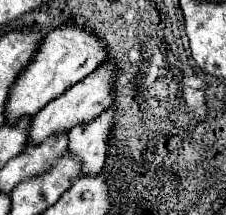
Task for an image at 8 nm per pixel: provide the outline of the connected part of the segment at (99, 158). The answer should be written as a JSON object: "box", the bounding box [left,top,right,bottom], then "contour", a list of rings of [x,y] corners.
{"box":[69,107,115,175],"contour":[[[109,107],[95,119],[87,121],[85,125],[77,125],[69,131],[69,151],[75,157],[81,157],[83,169],[81,175],[99,173],[107,159],[109,139],[113,135],[115,125],[115,109]]]}

